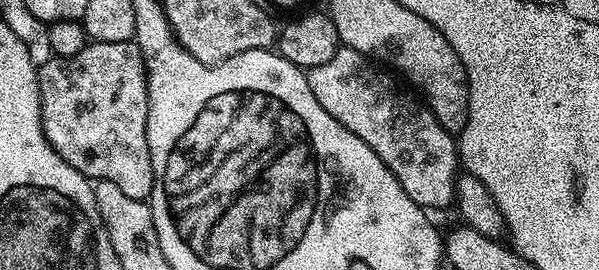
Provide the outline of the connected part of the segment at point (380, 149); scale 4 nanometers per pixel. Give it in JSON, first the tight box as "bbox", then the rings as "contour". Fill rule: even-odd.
{"bbox":[306,47,458,211],"contour":[[[342,47],[336,52],[334,59],[329,59],[327,63],[321,63],[319,67],[307,70],[306,76],[310,83],[310,91],[314,91],[314,99],[318,99],[318,103],[322,103],[322,107],[326,107],[326,111],[330,111],[330,115],[334,115],[334,119],[338,119],[338,123],[346,127],[346,131],[354,131],[354,135],[358,135],[358,139],[362,139],[366,147],[370,147],[370,151],[374,151],[374,155],[378,155],[378,159],[386,163],[394,179],[402,183],[402,191],[406,191],[406,195],[410,195],[414,203],[418,203],[425,211],[444,209],[447,205],[449,208],[456,195],[455,180],[458,176],[458,145],[453,134],[440,126],[438,119],[434,119],[434,115],[423,100],[415,96],[407,97],[383,73],[385,72],[383,68],[380,70],[375,67],[380,68],[373,64],[365,54]]]}

